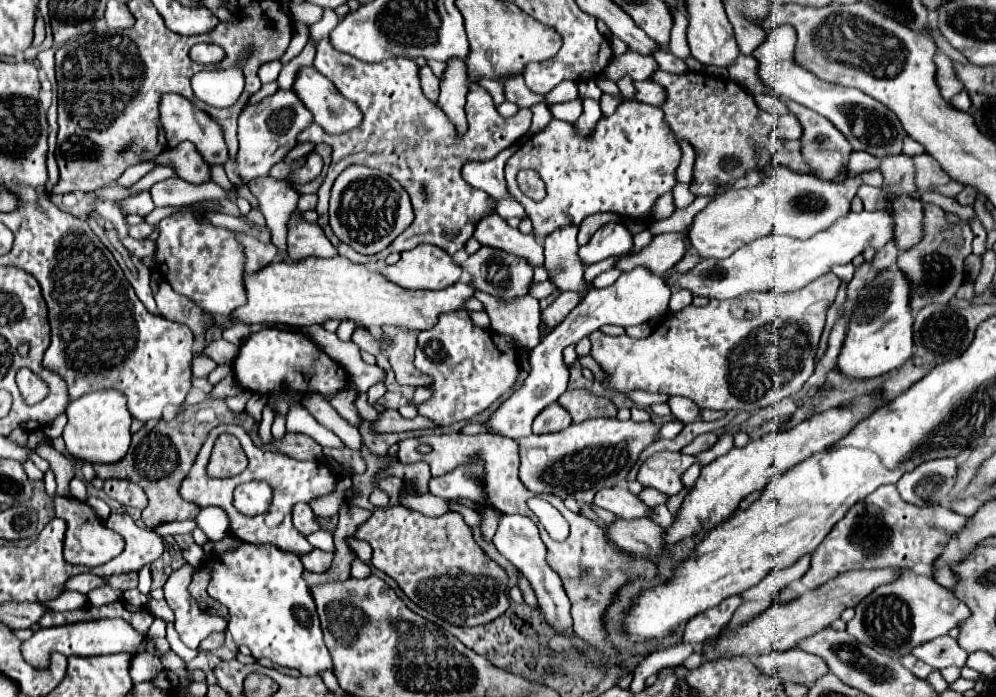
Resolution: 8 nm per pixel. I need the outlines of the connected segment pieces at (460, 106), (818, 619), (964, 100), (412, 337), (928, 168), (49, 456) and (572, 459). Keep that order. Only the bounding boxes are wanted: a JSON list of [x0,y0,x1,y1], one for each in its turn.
[[438,62,468,134],[706,568,900,658],[950,90,970,112],[380,326,430,388],[914,152,950,190],[36,442,74,496],[520,418,660,504]]

